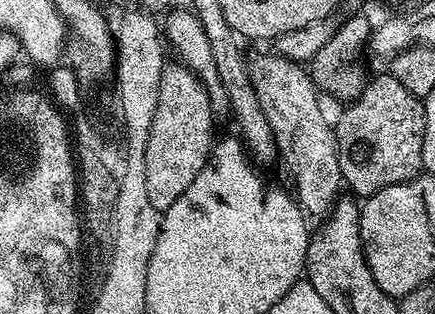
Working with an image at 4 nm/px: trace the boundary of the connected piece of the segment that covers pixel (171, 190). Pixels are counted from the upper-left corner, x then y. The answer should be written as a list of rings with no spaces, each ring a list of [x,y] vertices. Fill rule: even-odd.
[[[166,64],[162,69],[160,100],[156,104],[156,116],[152,116],[146,149],[146,176],[151,179],[148,204],[160,212],[172,208],[172,204],[188,192],[188,184],[200,176],[216,141],[216,117],[209,107],[210,96],[205,83],[186,65],[175,65]]]

